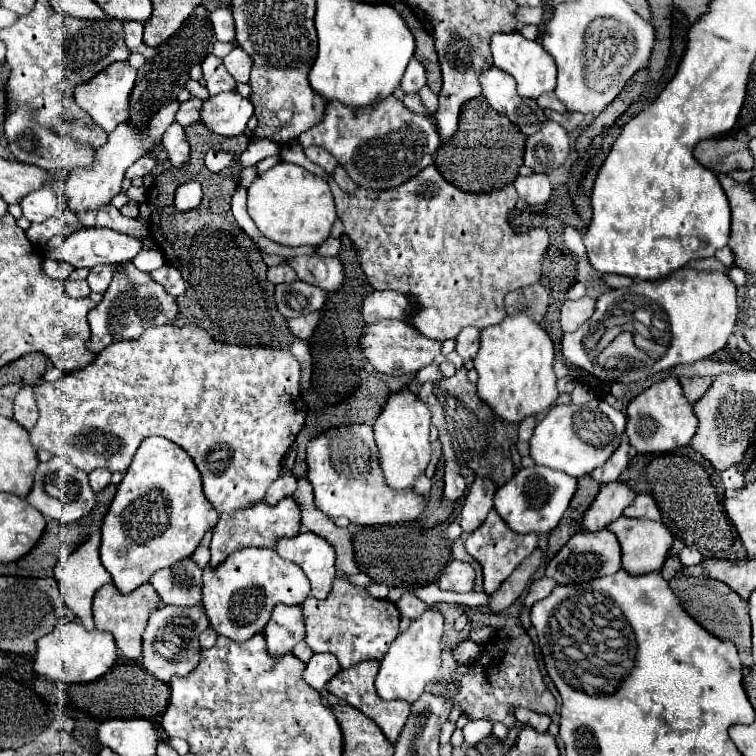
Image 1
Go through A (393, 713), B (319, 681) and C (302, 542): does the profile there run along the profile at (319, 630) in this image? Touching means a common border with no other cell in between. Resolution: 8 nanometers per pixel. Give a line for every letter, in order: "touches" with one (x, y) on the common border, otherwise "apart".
A: touches (360, 663)
B: touches (332, 653)
C: touches (328, 594)

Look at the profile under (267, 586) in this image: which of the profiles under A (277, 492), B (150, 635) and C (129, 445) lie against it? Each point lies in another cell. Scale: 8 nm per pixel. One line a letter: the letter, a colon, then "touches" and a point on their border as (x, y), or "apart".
A: apart
B: touches (206, 615)
C: apart

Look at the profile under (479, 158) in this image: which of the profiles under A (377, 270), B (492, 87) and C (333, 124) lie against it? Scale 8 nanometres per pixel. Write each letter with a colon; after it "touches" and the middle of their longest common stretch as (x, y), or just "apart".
A: touches (462, 188)
B: touches (503, 115)
C: touches (434, 155)

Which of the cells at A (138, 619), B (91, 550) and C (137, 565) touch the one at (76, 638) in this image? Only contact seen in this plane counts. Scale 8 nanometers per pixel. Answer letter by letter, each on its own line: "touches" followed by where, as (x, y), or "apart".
A: touches (113, 638)
B: touches (83, 625)
C: apart

